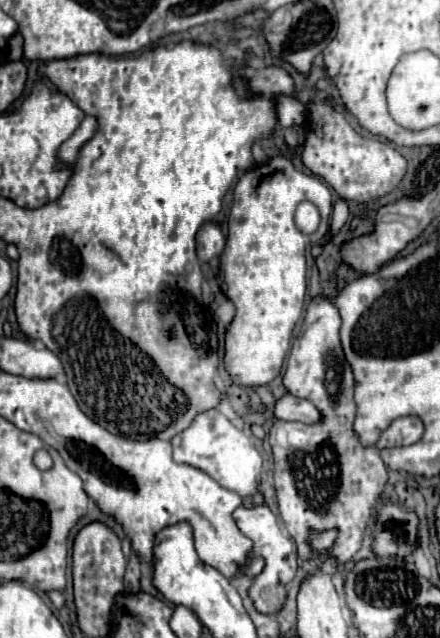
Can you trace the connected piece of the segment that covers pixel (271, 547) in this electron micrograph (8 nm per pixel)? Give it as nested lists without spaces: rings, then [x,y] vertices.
[[[241,507],[241,509],[237,509],[237,517],[233,517],[233,519],[235,519],[237,527],[241,529],[241,533],[253,541],[251,549],[257,549],[257,555],[261,555],[265,559],[265,569],[257,577],[253,577],[253,585],[249,587],[249,597],[259,613],[279,613],[287,599],[285,587],[287,587],[287,583],[293,581],[293,577],[297,573],[295,543],[285,533],[279,519],[267,507],[253,507],[253,509]]]

